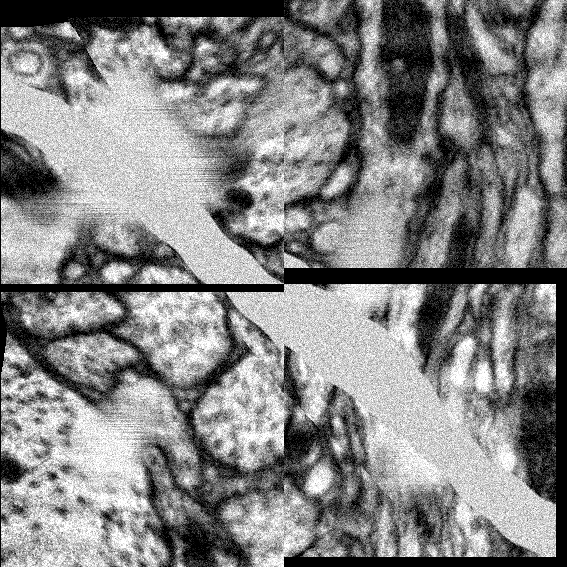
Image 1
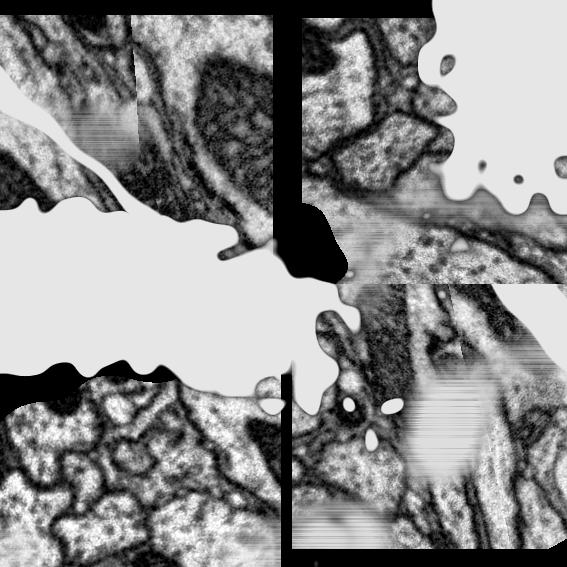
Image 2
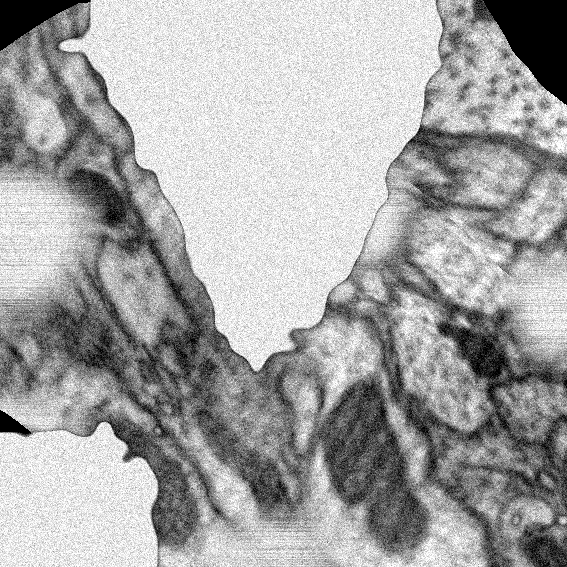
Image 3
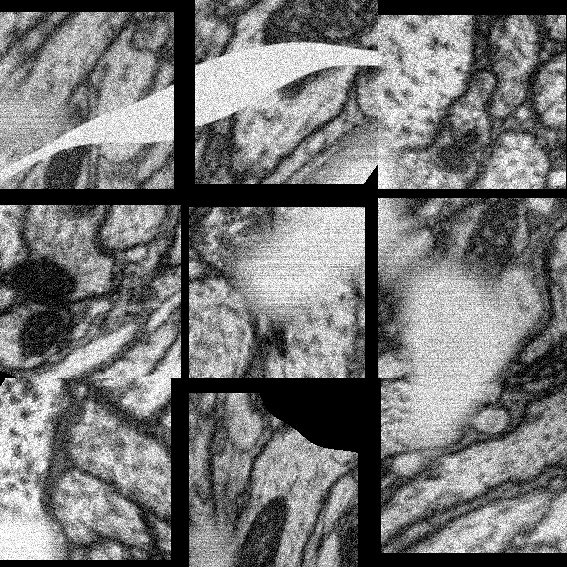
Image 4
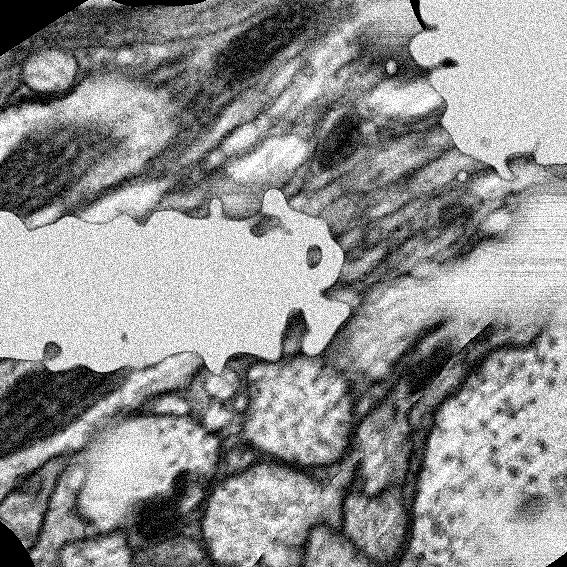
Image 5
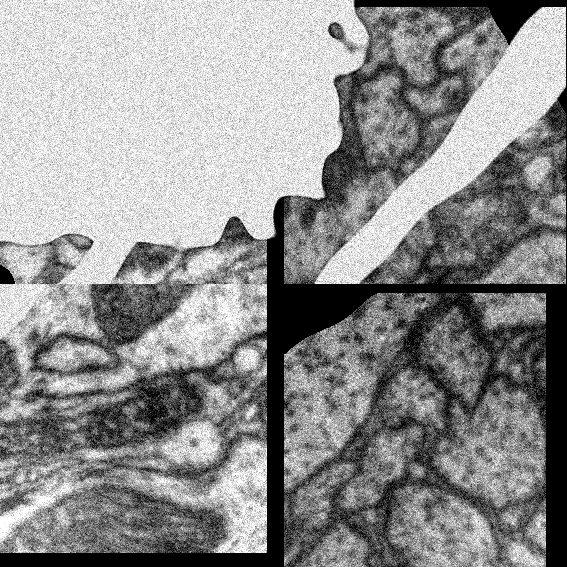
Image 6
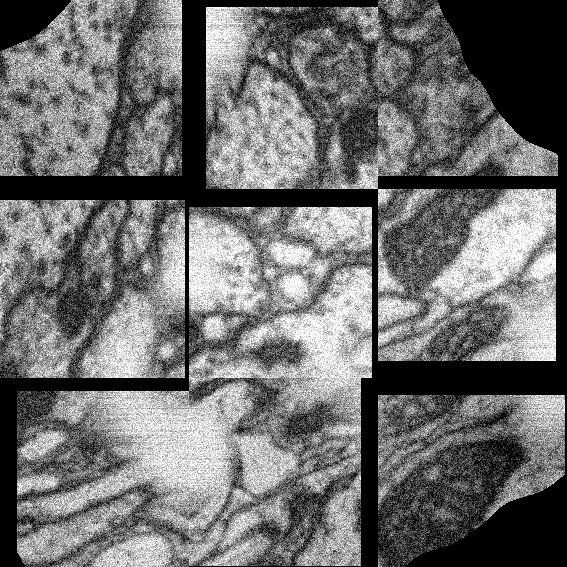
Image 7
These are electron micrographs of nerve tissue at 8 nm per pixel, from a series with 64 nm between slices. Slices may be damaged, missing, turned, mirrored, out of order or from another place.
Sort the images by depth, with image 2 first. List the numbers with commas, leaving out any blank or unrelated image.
2, 6, 7, 3, 4, 5, 1

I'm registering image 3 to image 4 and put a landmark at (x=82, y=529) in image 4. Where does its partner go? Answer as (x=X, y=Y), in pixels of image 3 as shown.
(x=467, y=163)

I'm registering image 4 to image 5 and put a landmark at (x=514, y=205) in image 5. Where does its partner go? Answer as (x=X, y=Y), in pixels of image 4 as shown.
(x=96, y=322)

